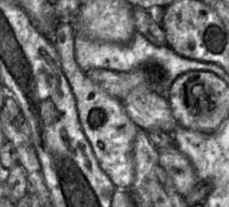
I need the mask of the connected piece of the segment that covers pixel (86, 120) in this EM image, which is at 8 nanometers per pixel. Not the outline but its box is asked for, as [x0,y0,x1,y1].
[54,23,140,191]

